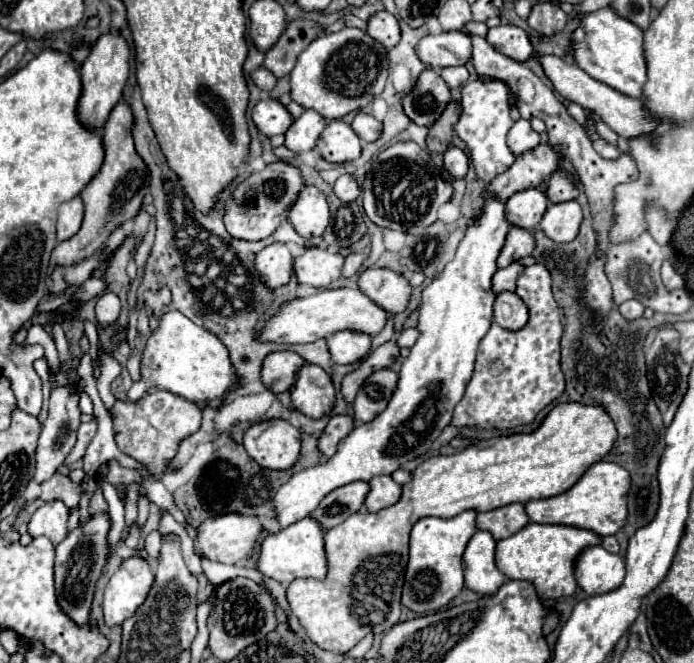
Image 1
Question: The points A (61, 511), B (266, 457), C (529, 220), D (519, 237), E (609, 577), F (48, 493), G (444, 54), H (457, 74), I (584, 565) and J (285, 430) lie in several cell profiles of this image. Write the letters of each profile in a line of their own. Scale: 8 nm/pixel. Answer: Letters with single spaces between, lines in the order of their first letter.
A
B J
C
D
E I
F
G
H

